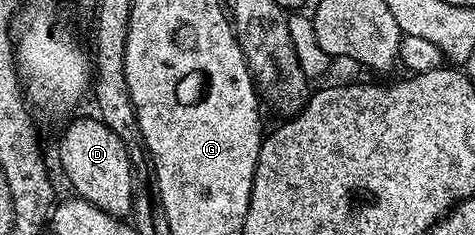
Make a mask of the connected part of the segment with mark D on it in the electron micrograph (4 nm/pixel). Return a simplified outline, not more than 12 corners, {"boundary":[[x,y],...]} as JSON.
{"boundary":[[96,116],[57,153],[72,192],[112,217],[133,211],[133,164]]}

